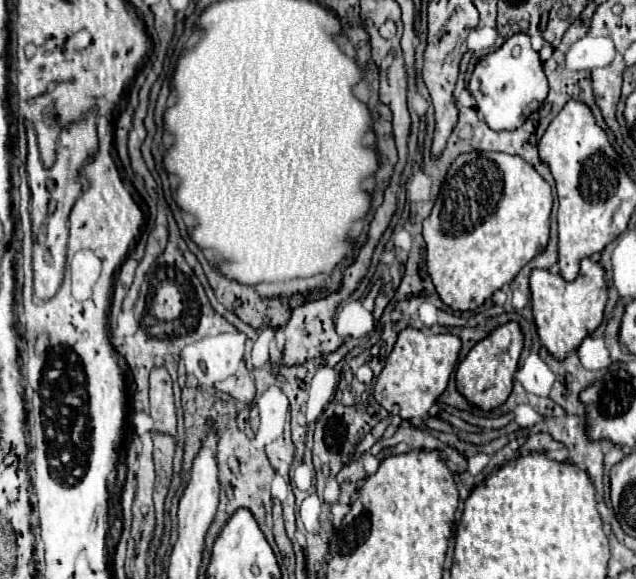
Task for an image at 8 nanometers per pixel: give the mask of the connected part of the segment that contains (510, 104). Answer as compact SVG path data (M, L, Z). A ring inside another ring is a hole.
M520 32L510 36L498 50L482 56L474 68L472 80L470 80L472 96L476 98L478 110L484 114L486 124L492 130L516 130L524 124L524 120L542 106L542 102L548 96L548 82L542 70L542 62L538 52L530 46L530 36ZM520 46L520 54L514 56L512 48ZM474 78L480 82L474 90Z

